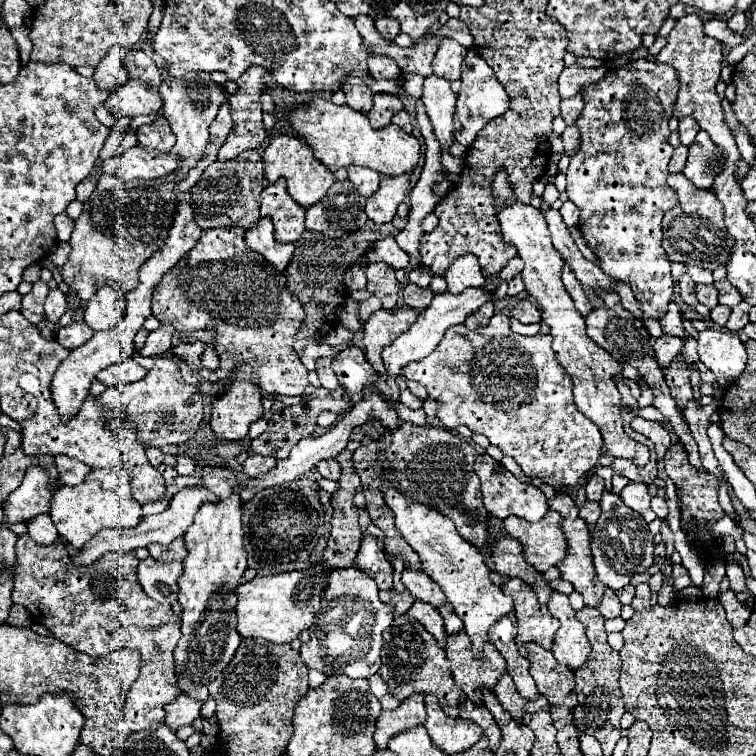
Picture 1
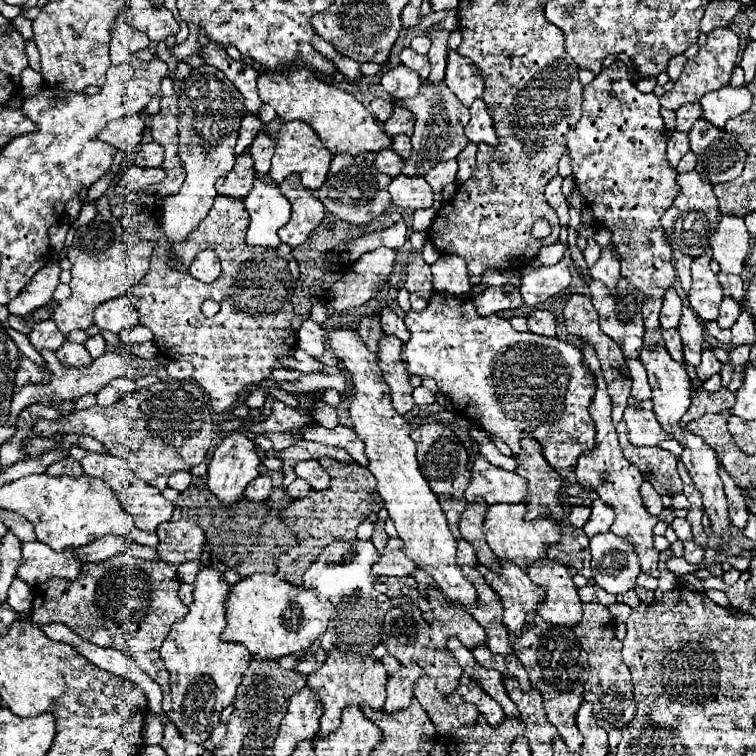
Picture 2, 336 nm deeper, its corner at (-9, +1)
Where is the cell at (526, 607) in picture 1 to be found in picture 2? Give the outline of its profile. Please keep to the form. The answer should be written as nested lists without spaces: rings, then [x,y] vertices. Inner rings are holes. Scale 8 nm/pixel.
[[[498,561],[502,573],[494,573],[488,567],[480,565],[478,571],[486,583],[498,593],[504,607],[504,625],[512,633],[522,633],[526,613],[536,611],[538,603],[544,601],[544,589],[530,581],[526,571],[512,565],[512,561]]]

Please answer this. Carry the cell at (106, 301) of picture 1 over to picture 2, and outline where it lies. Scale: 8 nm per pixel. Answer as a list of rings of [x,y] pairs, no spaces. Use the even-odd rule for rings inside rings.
[[[128,295],[110,299],[102,305],[98,305],[94,311],[94,321],[100,329],[112,331],[112,333],[120,333],[124,329],[140,325],[140,317]]]

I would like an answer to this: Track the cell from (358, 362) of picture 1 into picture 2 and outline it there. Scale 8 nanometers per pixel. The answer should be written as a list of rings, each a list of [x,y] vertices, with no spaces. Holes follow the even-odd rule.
[[[378,313],[374,315],[368,315],[360,321],[358,325],[358,335],[362,337],[362,341],[366,343],[366,347],[372,351],[372,353],[378,353],[378,341],[380,337],[384,335],[382,333],[382,327],[380,327],[380,319],[378,319]]]

